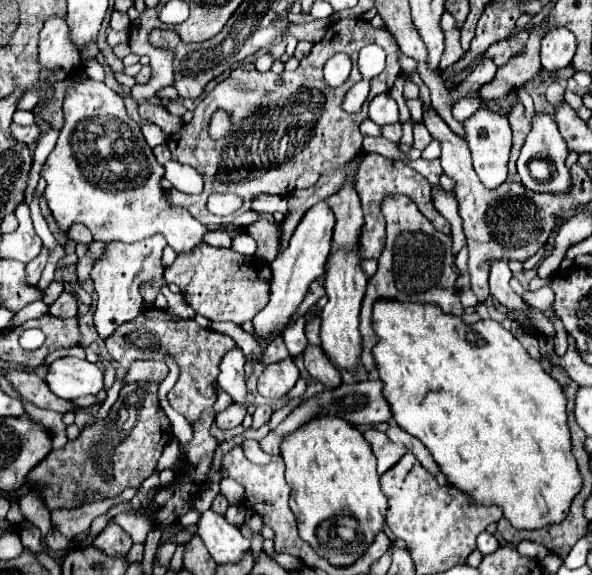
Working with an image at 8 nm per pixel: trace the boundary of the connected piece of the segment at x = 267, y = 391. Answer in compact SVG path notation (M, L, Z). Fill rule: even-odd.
M289 357L289 359L283 359L281 363L273 363L265 367L265 371L259 377L257 389L267 399L279 399L295 385L297 379L299 379L299 369Z

